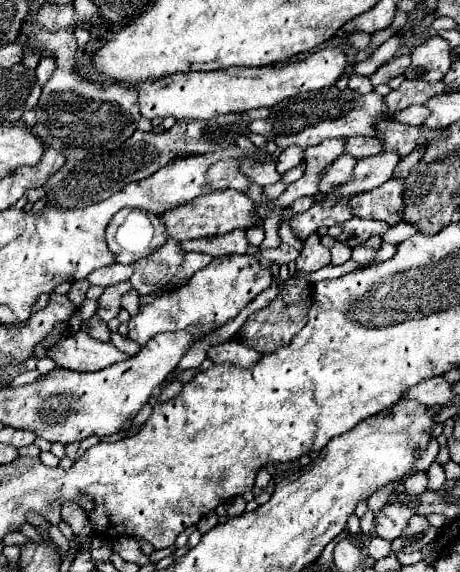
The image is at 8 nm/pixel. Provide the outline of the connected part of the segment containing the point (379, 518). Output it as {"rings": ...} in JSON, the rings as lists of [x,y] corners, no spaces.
{"rings":[[[391,504],[389,510],[381,510],[375,514],[375,530],[377,536],[395,538],[401,534],[401,530],[407,526],[407,520],[413,516],[413,510],[409,510],[403,504]]]}

